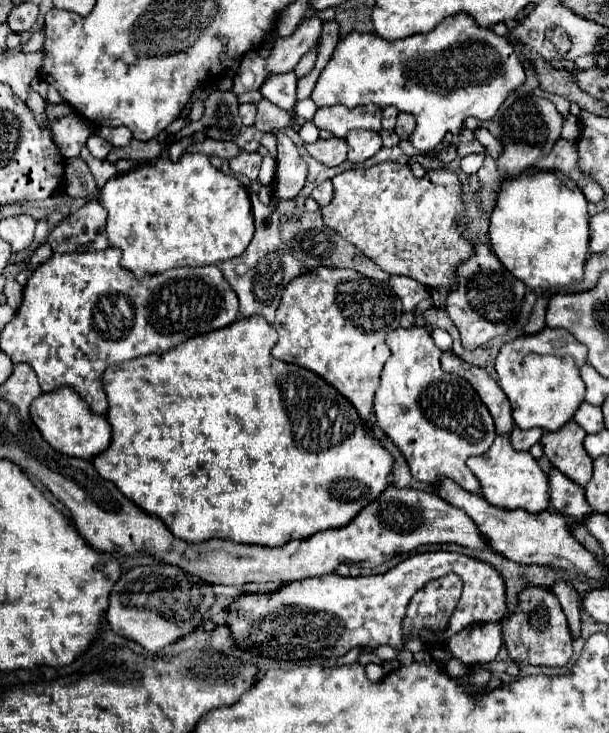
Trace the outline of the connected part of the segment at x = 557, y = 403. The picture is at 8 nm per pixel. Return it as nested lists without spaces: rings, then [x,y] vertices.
[[[547,328],[541,330],[541,334],[523,334],[507,344],[501,346],[495,370],[499,374],[499,386],[507,394],[511,408],[513,408],[513,420],[519,428],[543,428],[545,432],[559,430],[565,422],[569,422],[579,408],[579,404],[585,400],[585,384],[579,376],[579,368],[587,362],[587,350],[585,344],[577,342],[573,334],[569,334],[565,328]]]

